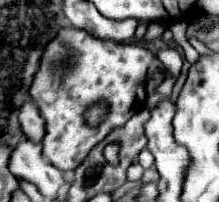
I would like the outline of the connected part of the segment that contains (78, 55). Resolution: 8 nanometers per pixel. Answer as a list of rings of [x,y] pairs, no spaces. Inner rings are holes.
[[[62,28],[58,36],[44,46],[40,66],[30,86],[32,100],[38,104],[40,116],[46,122],[46,134],[42,138],[44,158],[58,170],[74,170],[98,142],[114,128],[124,126],[142,108],[144,78],[152,62],[154,54],[140,42],[100,40],[80,28]],[[100,98],[112,104],[110,126],[88,128],[82,122],[82,112]]]

